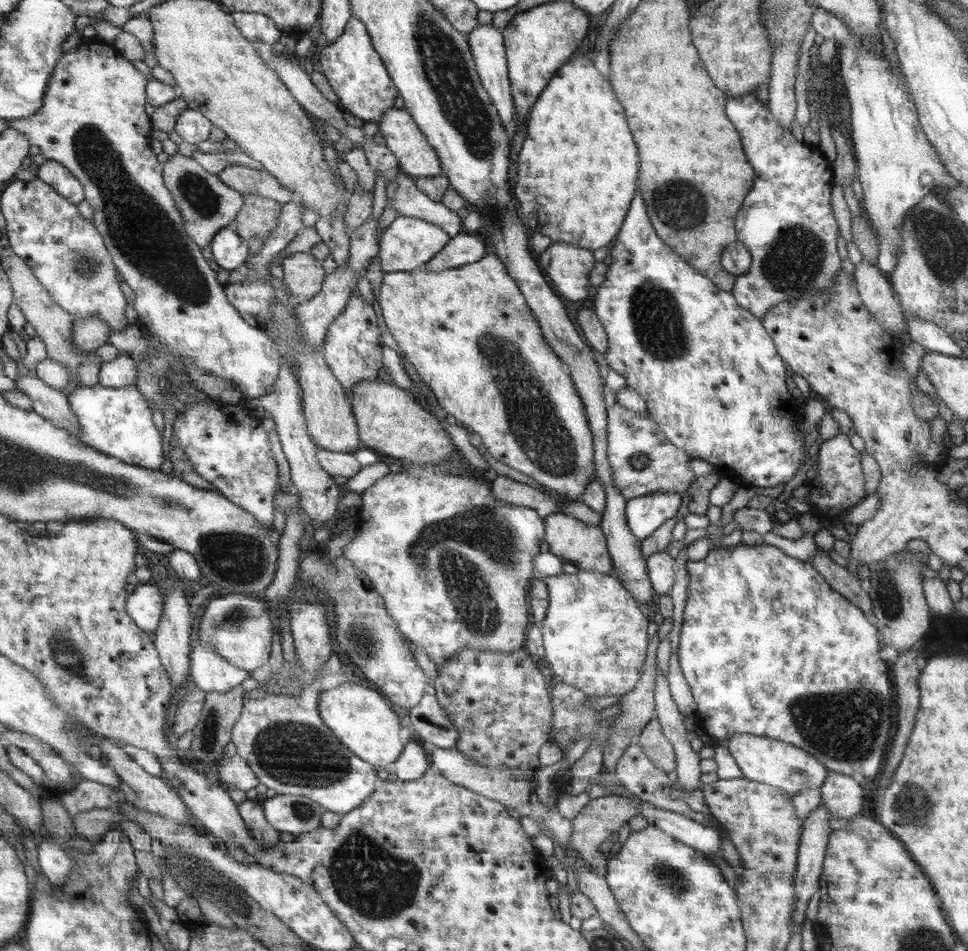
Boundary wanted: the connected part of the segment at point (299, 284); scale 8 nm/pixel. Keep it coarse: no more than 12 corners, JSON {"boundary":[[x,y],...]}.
{"boundary":[[305,252],[283,259],[282,281],[300,301],[316,297],[327,277]]}

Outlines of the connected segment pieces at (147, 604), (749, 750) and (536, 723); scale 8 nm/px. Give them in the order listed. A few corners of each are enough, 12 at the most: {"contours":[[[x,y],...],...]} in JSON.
{"contours":[[[153,582],[140,583],[126,611],[142,630],[159,628],[162,594]],[[736,734],[724,744],[744,778],[792,797],[829,776],[808,751]],[[463,649],[431,683],[455,749],[537,787],[541,662]]]}

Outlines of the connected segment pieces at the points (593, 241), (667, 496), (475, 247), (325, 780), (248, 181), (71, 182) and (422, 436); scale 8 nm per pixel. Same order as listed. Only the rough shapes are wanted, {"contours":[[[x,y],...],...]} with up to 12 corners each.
{"contours":[[[576,56],[523,126],[516,210],[598,250],[636,194],[638,148]],[[654,492],[630,498],[626,522],[643,541],[674,518],[682,497]],[[460,233],[424,268],[458,269],[479,262],[488,246]],[[340,647],[296,696],[250,690],[232,742],[278,795],[348,814],[373,763],[322,721]],[[233,165],[218,176],[242,195],[282,205],[297,195],[266,170]],[[49,159],[36,177],[70,203],[85,200],[85,190],[68,167]],[[393,382],[349,400],[364,448],[404,463],[460,453],[438,417]]]}

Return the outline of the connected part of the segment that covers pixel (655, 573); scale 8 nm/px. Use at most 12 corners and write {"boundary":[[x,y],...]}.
{"boundary":[[668,554],[646,560],[648,580],[655,594],[668,595],[677,564]]}

